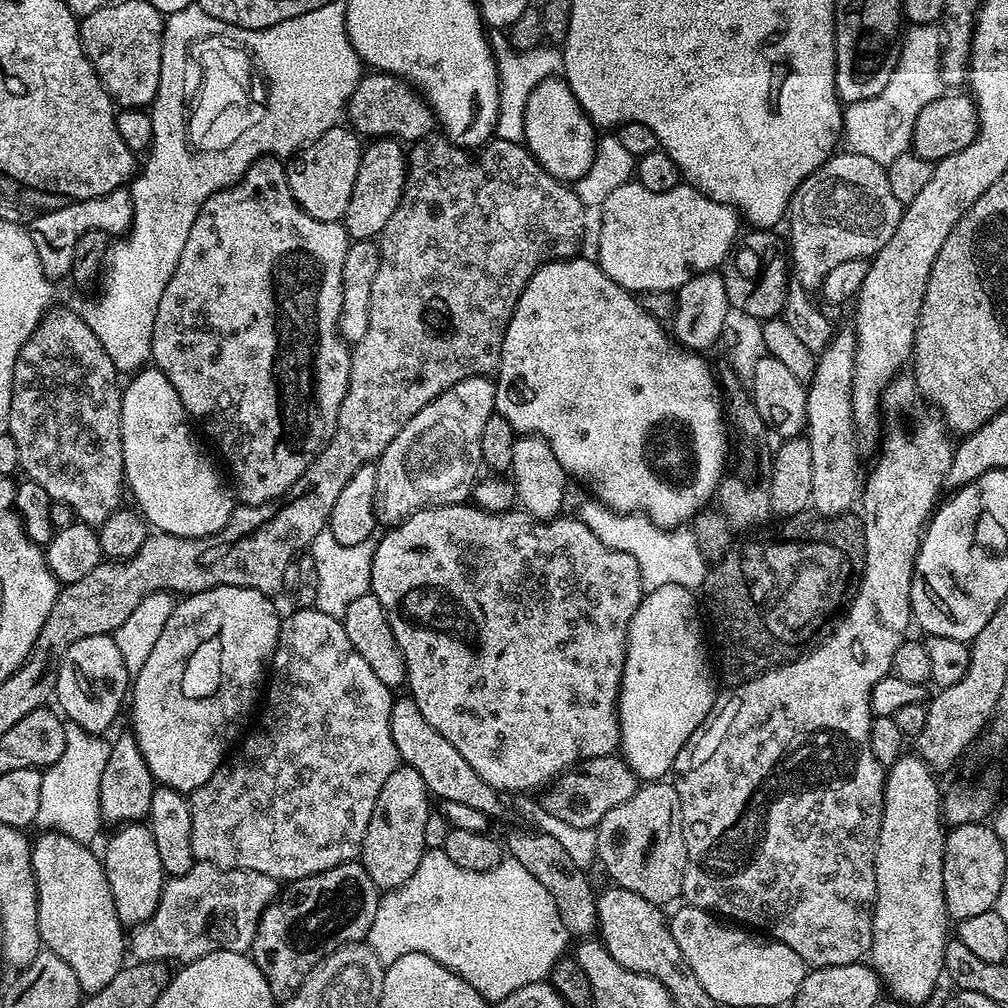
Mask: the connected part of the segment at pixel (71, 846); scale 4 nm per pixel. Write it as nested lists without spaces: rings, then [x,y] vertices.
[[[47,830],[39,834],[31,846],[38,890],[40,943],[74,970],[81,993],[97,992],[112,981],[126,963],[126,928],[118,919],[104,865],[89,845],[74,842],[74,838],[66,838],[66,834]]]

